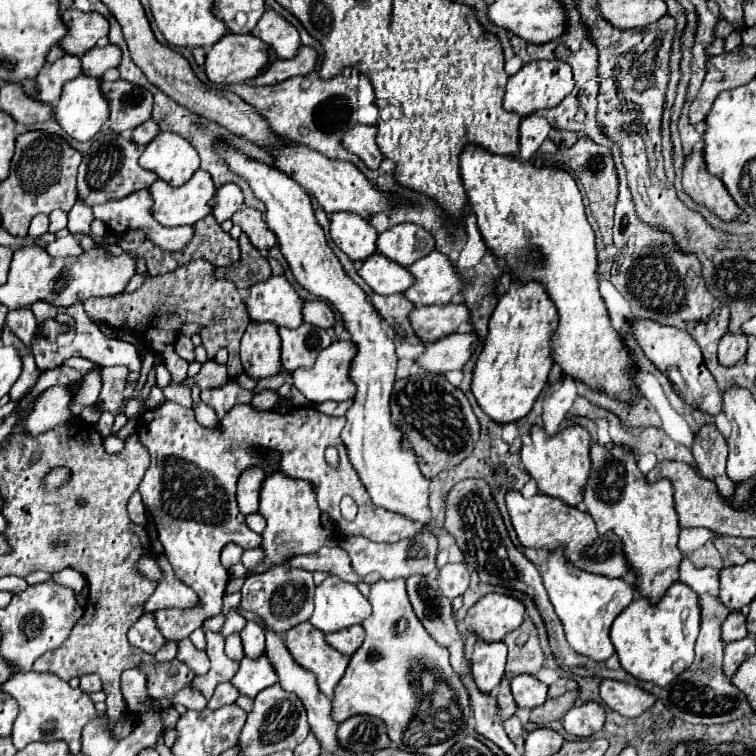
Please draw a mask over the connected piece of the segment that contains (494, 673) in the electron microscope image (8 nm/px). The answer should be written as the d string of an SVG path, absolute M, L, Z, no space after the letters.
M475 642L473 648L473 680L477 688L485 694L491 694L505 672L505 660L507 660L507 646L503 642Z

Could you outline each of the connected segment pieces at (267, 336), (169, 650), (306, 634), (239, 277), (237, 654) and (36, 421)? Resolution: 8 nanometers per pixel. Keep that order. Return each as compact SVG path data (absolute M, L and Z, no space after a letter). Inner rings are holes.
M249 324L241 340L241 362L249 378L275 376L281 370L279 334L275 324Z
M168 640L164 647L160 649L156 654L155 658L158 662L172 661L176 658L177 654L177 642Z
M309 622L293 626L285 634L285 644L291 652L291 656L309 672L317 674L321 678L319 690L333 698L333 688L345 674L345 668L349 664L349 656L337 652L325 642L325 634L321 630L315 630Z
M241 234L241 238L239 238L239 248L241 248L241 258L233 268L235 274L217 274L219 278L227 278L227 280L235 282L235 286L239 290L251 288L253 284L259 284L259 282L265 282L267 278L271 278L271 268L269 268L267 258L263 258L259 254L259 250L251 246L251 242L245 234Z
M231 634L227 638L227 644L225 644L225 654L231 656L233 660L241 662L243 660L243 648L241 648L241 638L237 634Z
M53 386L45 390L33 404L33 410L27 414L23 420L25 430L31 436L43 434L57 424L71 422L75 416L69 412L69 400L71 400L71 390L67 386Z

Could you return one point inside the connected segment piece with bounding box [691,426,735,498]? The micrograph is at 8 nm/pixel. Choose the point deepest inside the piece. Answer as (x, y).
(710, 450)

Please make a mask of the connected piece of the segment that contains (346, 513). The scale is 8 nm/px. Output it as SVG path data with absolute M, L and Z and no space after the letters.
M346 495L340 502L341 515L348 521L353 520L358 512L358 506L351 496Z

